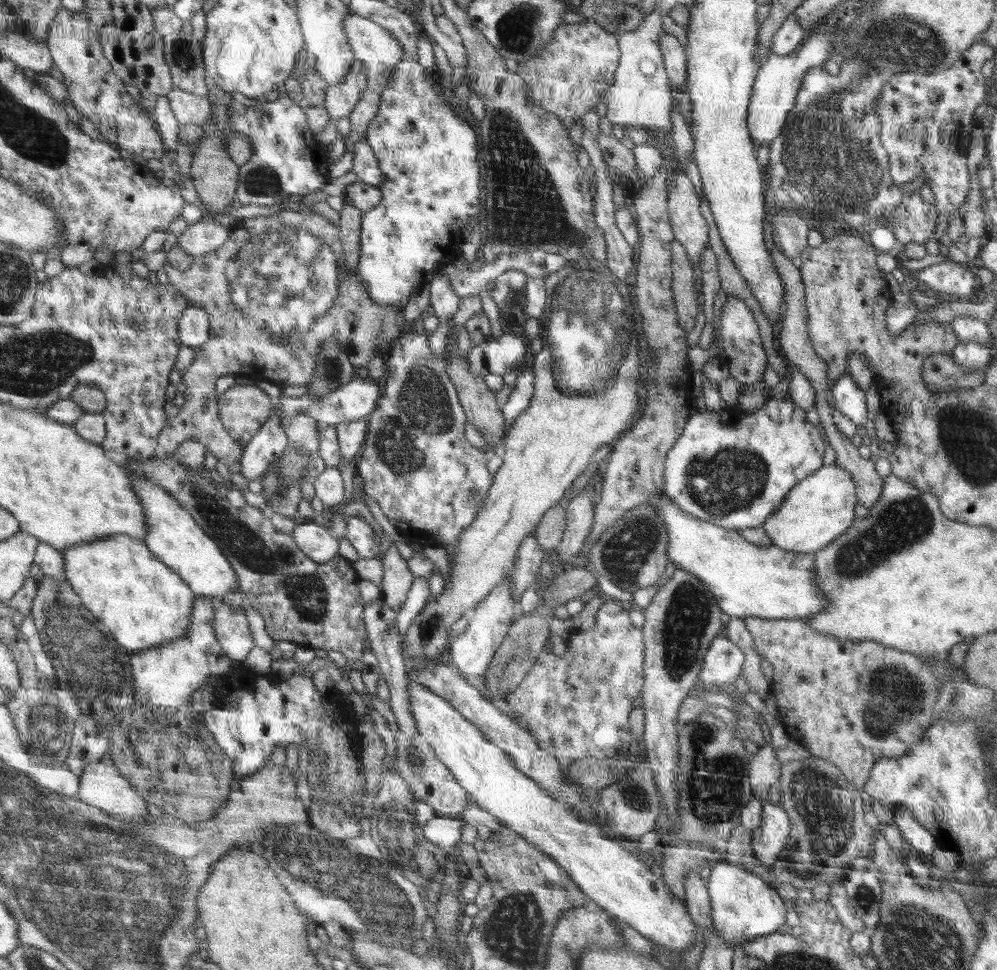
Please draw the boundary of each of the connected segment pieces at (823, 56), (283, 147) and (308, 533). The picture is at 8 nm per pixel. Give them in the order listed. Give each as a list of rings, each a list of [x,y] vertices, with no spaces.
[[[810,32],[800,47],[787,56],[772,52],[760,67],[755,79],[754,91],[751,93],[750,110],[746,117],[746,127],[750,130],[752,140],[757,146],[770,144],[778,138],[780,131],[786,126],[787,116],[795,107],[802,79],[812,67],[823,66],[825,60],[834,57],[834,33],[819,34]]]
[[[278,94],[273,99],[264,102],[249,103],[244,114],[232,112],[232,125],[235,132],[242,134],[252,146],[254,154],[246,164],[240,166],[240,182],[238,200],[242,205],[260,204],[260,206],[272,206],[287,200],[290,194],[309,194],[322,189],[328,180],[328,166],[324,144],[314,138],[314,133],[308,128],[307,114],[302,112],[302,106],[285,94]]]
[[[318,518],[294,527],[291,535],[298,547],[316,563],[328,563],[338,554],[338,542],[326,532],[326,526],[318,526]]]

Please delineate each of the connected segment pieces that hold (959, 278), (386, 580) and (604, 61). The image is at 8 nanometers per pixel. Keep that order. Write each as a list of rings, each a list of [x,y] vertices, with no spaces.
[[[950,258],[914,273],[918,282],[924,282],[935,295],[946,290],[974,290],[976,286],[974,274]]]
[[[395,544],[390,545],[381,562],[384,570],[379,585],[382,599],[388,607],[397,611],[406,602],[415,576],[408,569],[407,561],[400,556]]]
[[[583,18],[579,24],[562,24],[536,58],[524,60],[515,69],[527,82],[532,102],[552,111],[570,127],[600,102],[602,90],[613,84],[619,60],[618,38]]]

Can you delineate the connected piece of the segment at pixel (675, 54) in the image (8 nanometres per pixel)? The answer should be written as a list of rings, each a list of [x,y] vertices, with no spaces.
[[[662,32],[659,36],[659,50],[663,56],[669,86],[678,92],[687,92],[688,61],[678,38]]]

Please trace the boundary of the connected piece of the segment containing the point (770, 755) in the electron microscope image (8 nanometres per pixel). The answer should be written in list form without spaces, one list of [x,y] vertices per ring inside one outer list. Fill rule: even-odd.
[[[763,743],[754,754],[751,762],[752,792],[762,803],[766,802],[771,785],[778,784],[782,772],[782,763],[776,757],[772,745]]]

